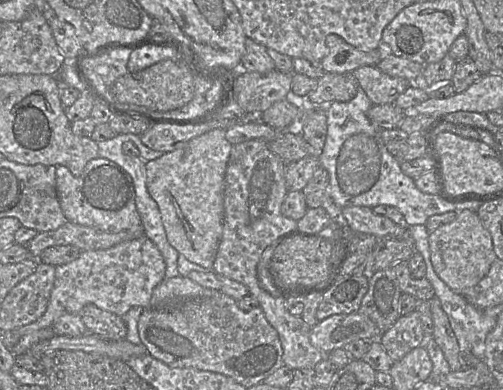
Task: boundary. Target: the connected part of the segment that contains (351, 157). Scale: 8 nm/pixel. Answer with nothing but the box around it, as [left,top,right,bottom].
[319,86,482,226]

